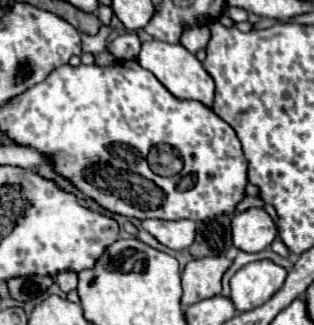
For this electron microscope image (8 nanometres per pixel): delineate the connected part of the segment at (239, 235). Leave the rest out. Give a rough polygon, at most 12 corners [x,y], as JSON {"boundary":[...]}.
{"boundary":[[264,208],[236,212],[232,242],[262,252],[278,236]]}

